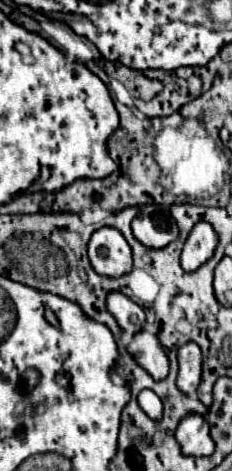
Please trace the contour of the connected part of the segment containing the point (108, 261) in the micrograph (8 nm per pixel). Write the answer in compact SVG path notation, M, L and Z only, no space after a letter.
M98 228L88 242L88 256L98 274L122 276L132 270L132 250L120 230Z

